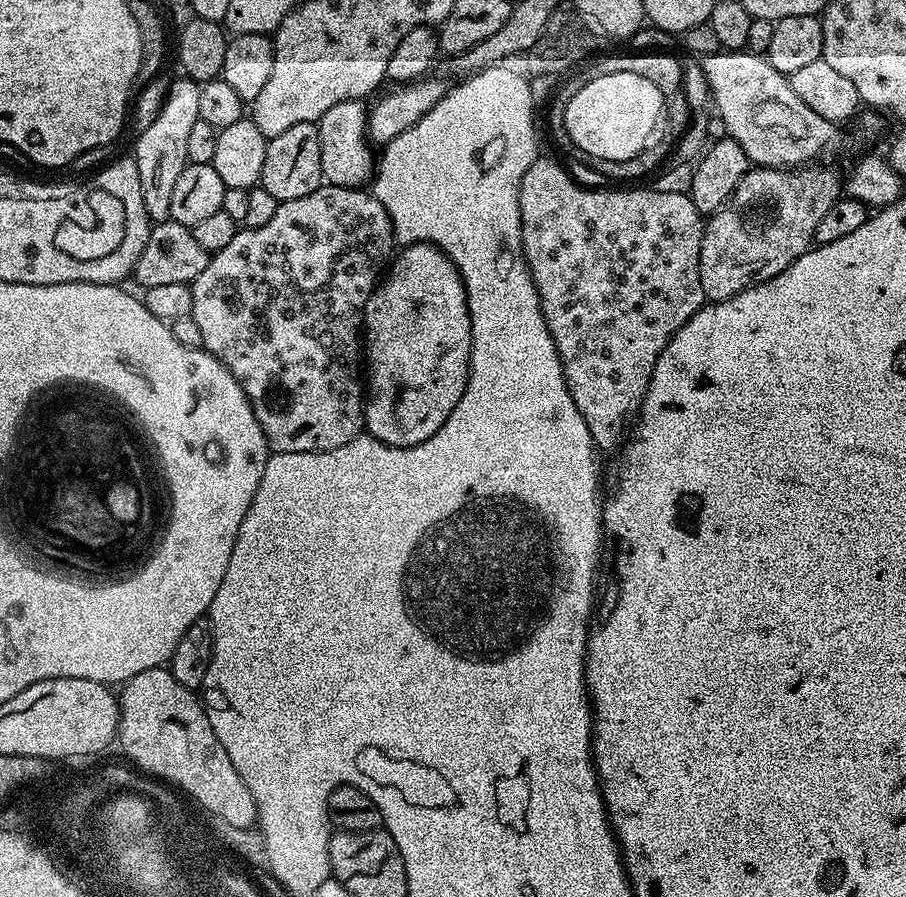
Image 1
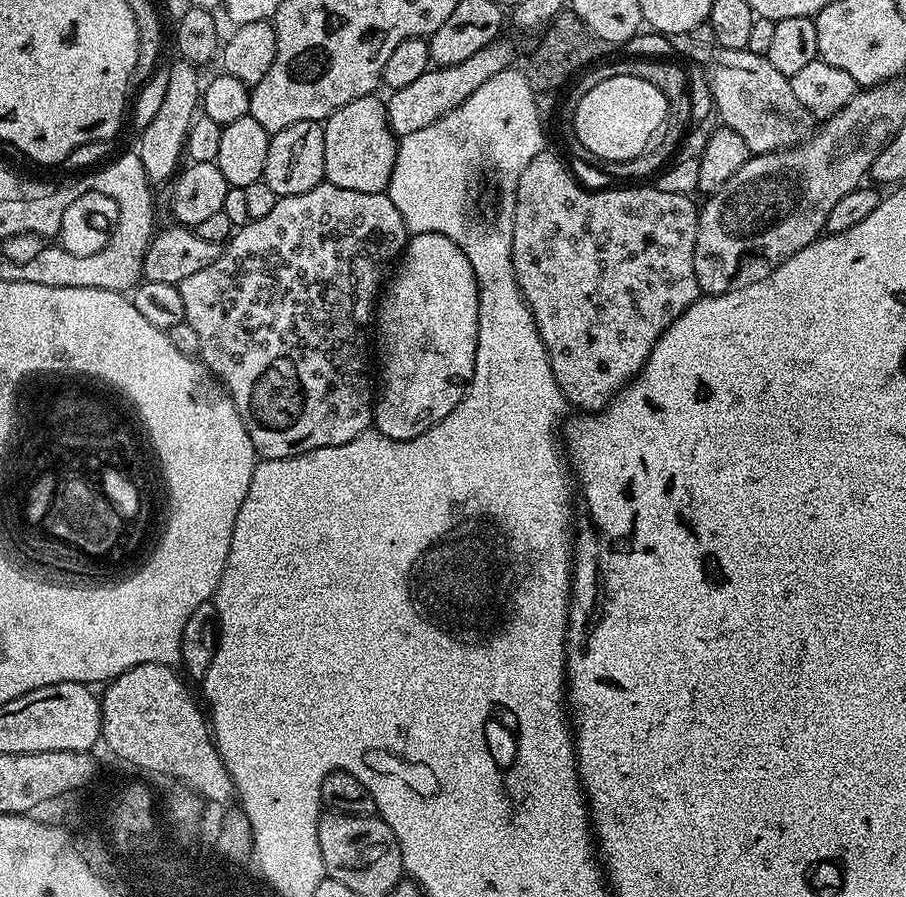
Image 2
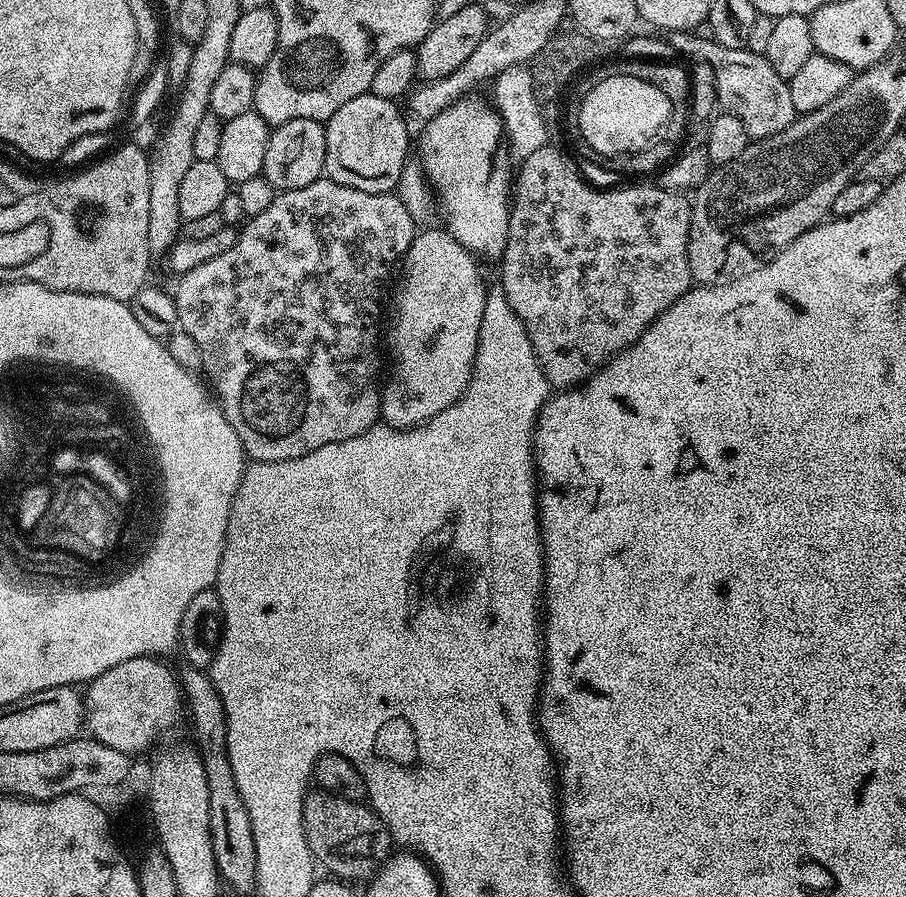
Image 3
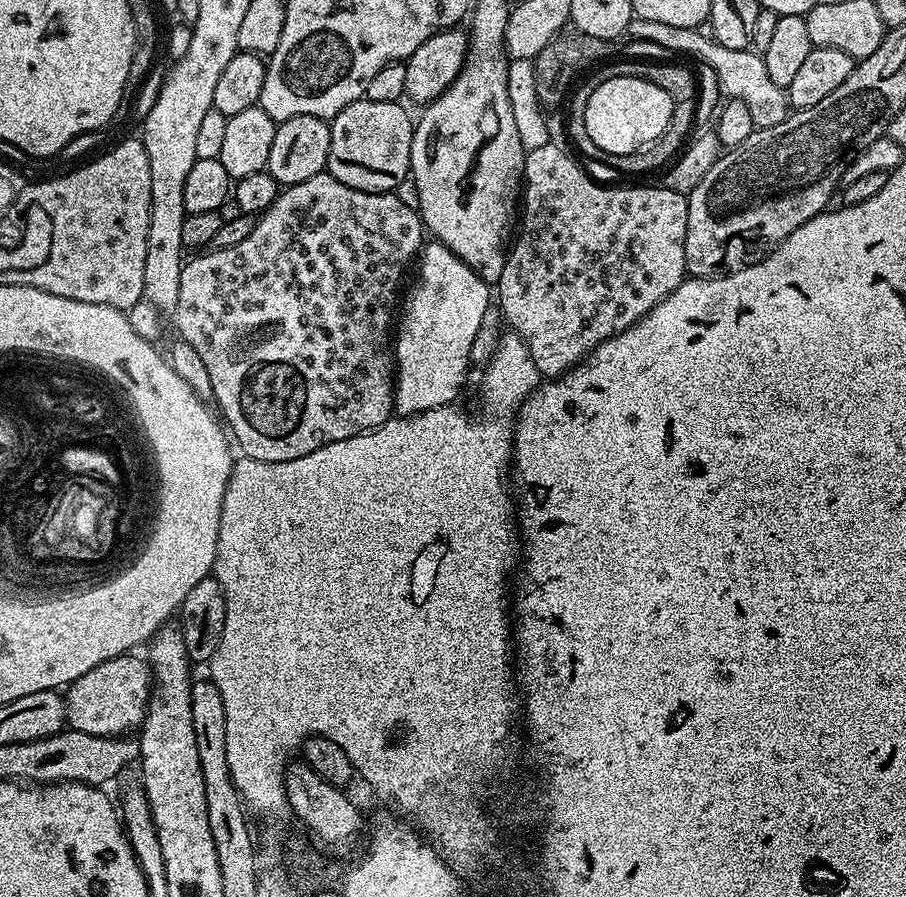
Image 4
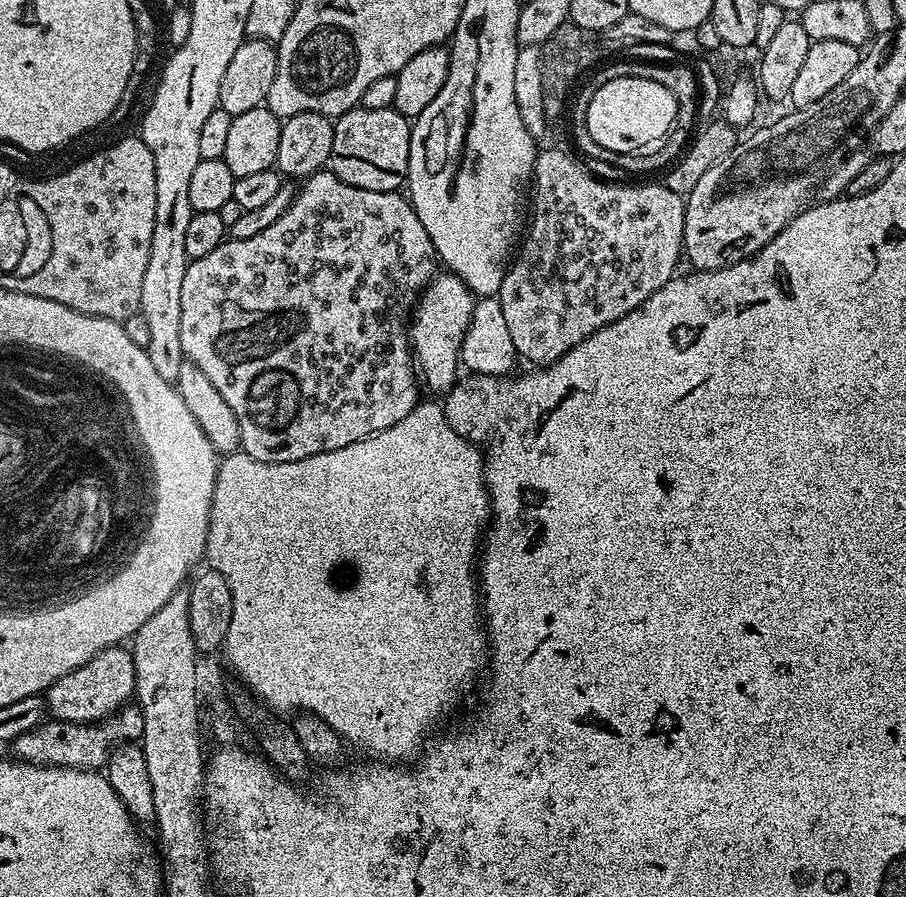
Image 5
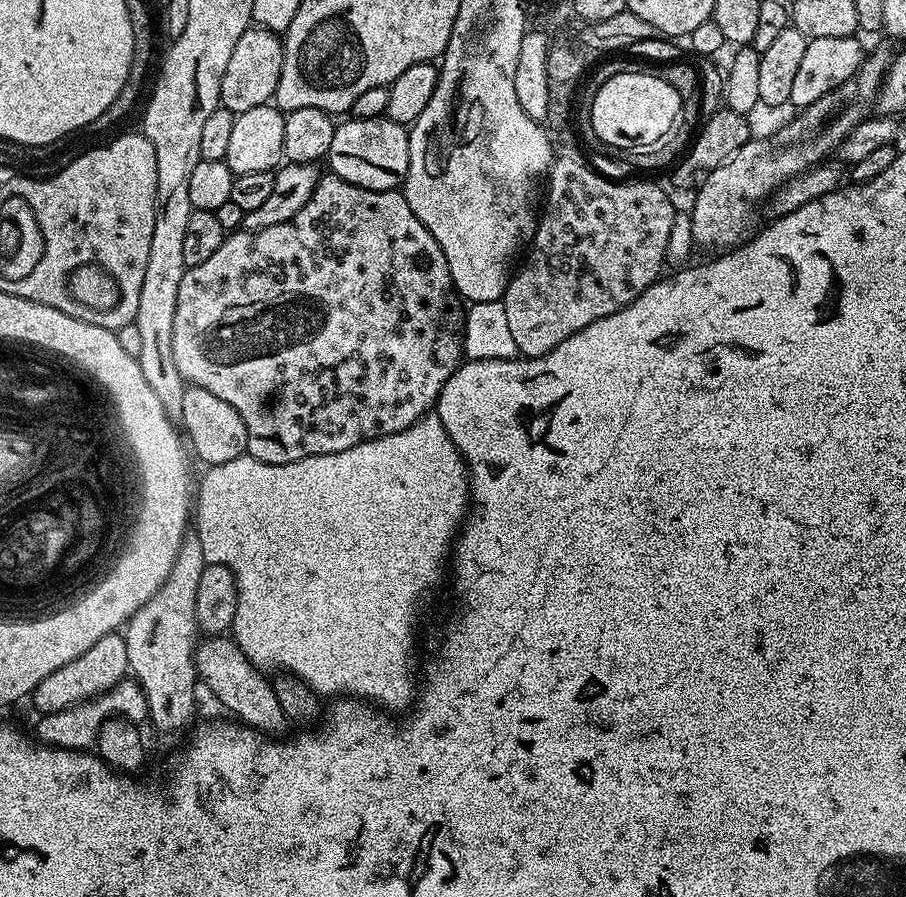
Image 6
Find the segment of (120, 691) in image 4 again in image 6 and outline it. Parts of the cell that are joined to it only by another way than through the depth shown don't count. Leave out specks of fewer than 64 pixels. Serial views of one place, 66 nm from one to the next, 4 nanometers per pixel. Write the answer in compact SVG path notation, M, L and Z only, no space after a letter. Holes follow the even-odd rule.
M119 631L112 632L106 638L100 638L86 654L74 658L54 674L46 674L42 682L32 691L30 703L37 708L37 713L50 713L66 710L76 704L91 702L116 687L119 680L129 675L126 658L126 642Z

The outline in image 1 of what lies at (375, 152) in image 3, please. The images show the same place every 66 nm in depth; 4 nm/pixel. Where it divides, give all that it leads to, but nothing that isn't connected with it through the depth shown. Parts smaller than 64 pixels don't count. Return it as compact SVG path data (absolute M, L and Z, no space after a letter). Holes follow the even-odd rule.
M347 100L330 106L319 118L318 146L322 146L322 174L325 181L343 188L360 188L374 175L373 145L368 139L368 111L364 100Z

